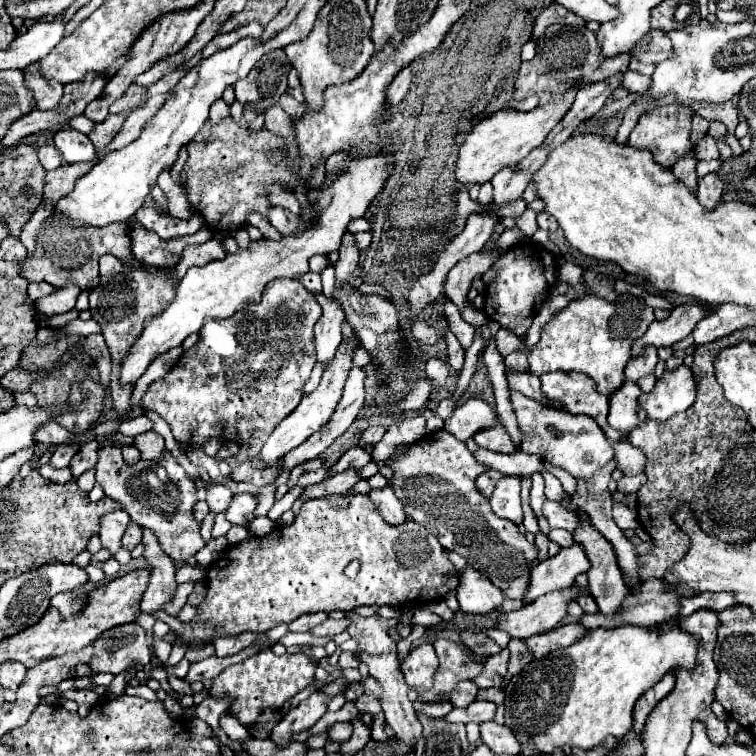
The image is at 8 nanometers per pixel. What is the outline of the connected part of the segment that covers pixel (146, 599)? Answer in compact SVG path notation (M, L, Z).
M144 529L144 537L142 537L142 543L144 543L144 557L150 561L150 567L152 567L152 575L150 575L150 583L148 583L148 589L142 597L142 603L140 603L140 611L142 613L156 613L160 611L162 605L170 603L174 599L174 593L176 593L176 567L174 567L174 561L160 549L156 537L152 535L152 531Z

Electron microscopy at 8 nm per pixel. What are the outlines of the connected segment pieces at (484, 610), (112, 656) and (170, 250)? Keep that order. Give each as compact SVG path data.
M466 567L460 575L458 585L458 603L464 613L474 615L488 615L490 611L498 609L504 603L504 591L496 587L488 577L476 573L476 569Z
M126 623L108 629L94 641L94 659L90 661L90 667L94 673L110 671L118 675L130 665L144 667L150 661L152 649L146 631L138 623Z
M134 221L130 225L130 241L132 241L132 255L140 259L144 265L155 267L174 267L180 261L187 245L202 244L213 237L213 233L206 227L193 235L176 237L172 241L162 241L156 233L144 229Z

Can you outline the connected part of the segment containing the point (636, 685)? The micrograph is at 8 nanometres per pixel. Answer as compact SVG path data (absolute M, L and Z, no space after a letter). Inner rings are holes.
M620 625L616 629L594 629L588 631L586 637L576 641L572 647L558 649L544 659L534 659L520 673L516 673L506 685L504 707L506 707L506 727L514 733L520 745L530 745L538 749L542 755L552 753L556 747L580 747L594 749L602 745L602 741L612 735L622 739L632 729L632 709L638 697L652 689L666 673L676 667L692 669L696 661L698 637L682 633L674 627L670 633L658 635L650 633L646 627Z

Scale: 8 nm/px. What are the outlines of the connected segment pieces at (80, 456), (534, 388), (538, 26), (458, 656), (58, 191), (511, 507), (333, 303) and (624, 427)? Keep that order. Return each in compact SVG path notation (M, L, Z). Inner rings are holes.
M88 441L88 443L84 443L82 449L80 449L80 451L72 457L72 461L70 461L70 471L72 471L72 475L78 477L78 475L82 475L84 471L92 469L92 467L96 465L96 461L98 461L98 451L100 451L98 441Z
M510 369L510 371L506 371L506 379L508 379L510 389L516 389L516 391L520 391L520 393L536 399L536 401L544 401L544 399L546 399L546 397L542 395L542 391L540 391L540 381L538 381L538 377L532 375L530 371L520 373L520 371L512 371L512 369Z
M552 3L550 7L546 7L546 9L536 17L534 29L532 29L532 39L538 39L538 37L544 33L544 29L546 29L548 25L552 25L552 23L558 23L558 25L576 25L576 27L580 27L580 25L584 25L586 21L584 21L582 17L578 17L576 13L564 9L562 5Z
M436 639L434 649L438 653L440 665L436 669L432 689L416 689L418 695L430 703L434 703L438 695L444 695L442 701L448 701L450 693L454 691L454 685L458 685L460 681L472 681L484 669L482 663L470 659L468 653L450 639Z
M80 163L80 165L62 165L60 169L46 173L46 187L44 197L52 199L54 203L68 191L72 191L72 185L76 177L82 177L94 163Z
M504 475L504 477L496 483L496 489L492 491L490 505L492 505L492 511L494 511L498 517L508 519L508 521L512 521L512 523L520 523L520 521L522 521L520 477L516 477L516 475Z
M314 293L314 297L324 311L320 321L314 327L314 333L320 333L316 337L316 351L318 351L316 363L320 363L326 369L342 341L340 325L344 321L344 309L336 299L326 299L324 293Z
M624 383L618 391L610 397L610 415L608 423L612 429L616 429L622 435L628 435L632 429L640 427L640 415L638 415L638 397L640 387L636 383Z

